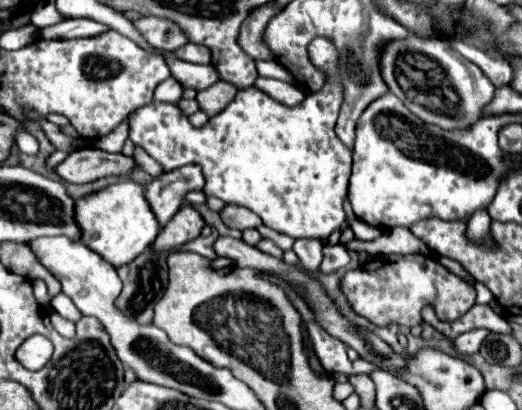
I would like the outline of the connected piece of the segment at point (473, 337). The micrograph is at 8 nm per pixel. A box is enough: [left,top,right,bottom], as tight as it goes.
[453,330,489,354]

